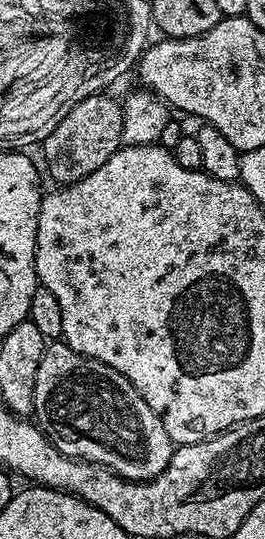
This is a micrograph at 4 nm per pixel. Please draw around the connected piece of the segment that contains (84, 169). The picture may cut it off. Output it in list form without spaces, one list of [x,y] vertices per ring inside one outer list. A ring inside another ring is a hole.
[[[107,94],[85,97],[72,108],[66,109],[53,130],[41,143],[43,160],[47,163],[47,172],[59,186],[81,182],[93,170],[105,166],[109,158],[123,144],[122,116],[123,105],[117,99],[110,100]]]

